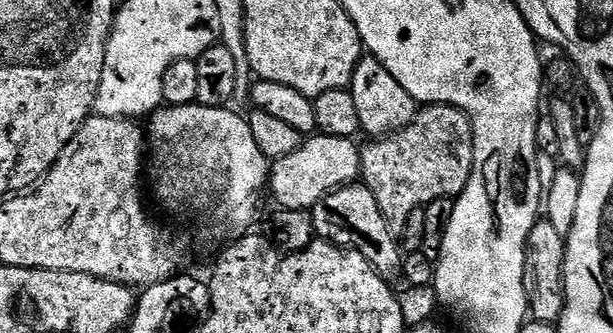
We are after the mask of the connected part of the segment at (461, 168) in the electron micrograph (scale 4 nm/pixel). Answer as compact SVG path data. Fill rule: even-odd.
M424 105L402 131L367 143L360 150L360 177L364 186L374 191L374 199L378 199L378 207L382 207L393 231L403 230L415 208L424 208L434 199L459 197L472 174L472 124L453 105Z

